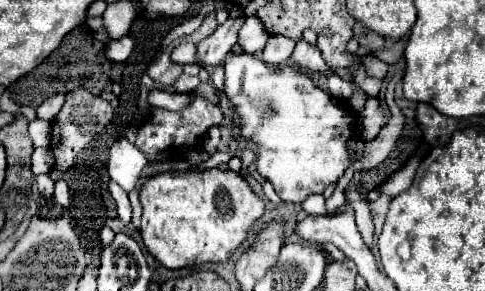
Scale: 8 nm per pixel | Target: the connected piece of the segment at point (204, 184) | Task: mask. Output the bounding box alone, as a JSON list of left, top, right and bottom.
[141,170,265,270]

